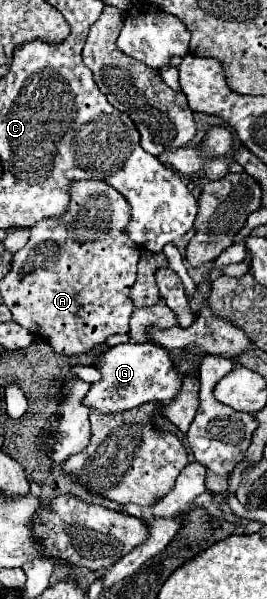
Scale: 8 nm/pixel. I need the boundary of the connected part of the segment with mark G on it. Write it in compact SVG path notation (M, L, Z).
M145 342L145 344L119 344L105 350L97 356L95 368L101 372L101 380L93 382L89 392L83 398L83 406L97 410L99 414L117 414L131 408L137 408L145 402L167 402L181 390L181 378L177 370L173 370L173 362L169 352L161 346Z

